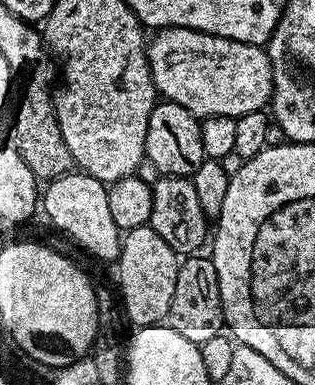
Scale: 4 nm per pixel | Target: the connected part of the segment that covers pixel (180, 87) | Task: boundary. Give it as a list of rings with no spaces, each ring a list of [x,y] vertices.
[[[177,26],[161,29],[156,39],[147,43],[148,63],[152,79],[161,99],[182,104],[192,114],[201,119],[210,116],[230,116],[237,119],[246,112],[264,110],[272,100],[272,65],[264,46],[246,44],[222,36],[214,36],[197,30],[187,30]]]

